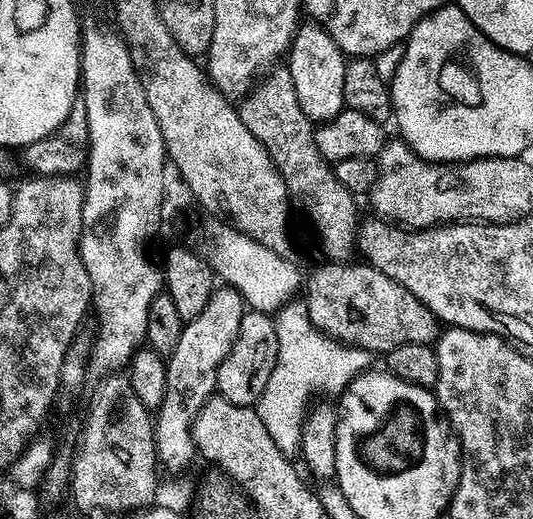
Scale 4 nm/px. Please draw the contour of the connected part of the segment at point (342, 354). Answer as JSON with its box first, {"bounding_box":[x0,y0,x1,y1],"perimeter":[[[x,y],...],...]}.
{"bounding_box":[255,300,375,456],"perimeter":[[[290,300],[281,307],[275,314],[275,321],[277,324],[277,335],[279,336],[279,356],[275,360],[275,368],[271,372],[271,380],[267,380],[267,388],[263,388],[263,396],[255,404],[255,409],[259,420],[263,420],[263,428],[267,428],[267,432],[271,432],[271,440],[275,440],[275,444],[280,448],[284,454],[290,456],[296,455],[301,448],[301,437],[303,436],[305,417],[311,410],[311,404],[313,394],[334,394],[334,396],[340,396],[344,394],[346,388],[349,387],[349,383],[357,377],[358,374],[365,373],[374,365],[373,358],[375,358],[374,351],[364,350],[362,346],[350,346],[344,342],[339,342],[337,339],[325,334],[324,331],[318,330],[317,325],[309,318],[309,309],[301,300]]]}

